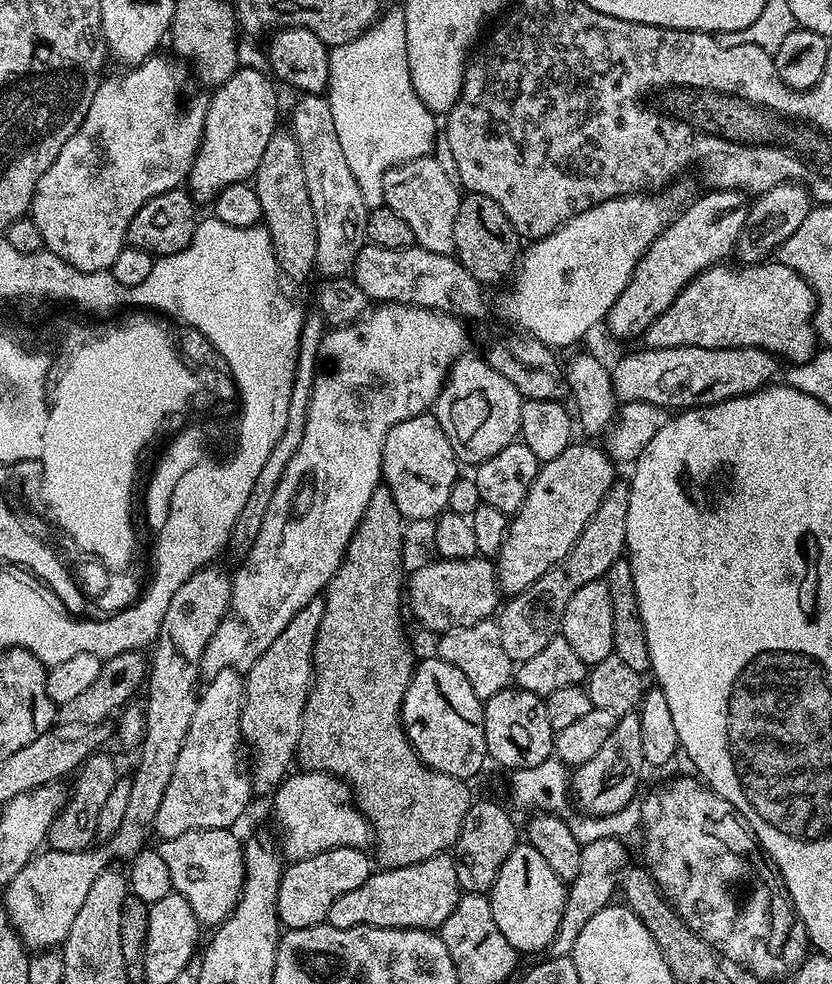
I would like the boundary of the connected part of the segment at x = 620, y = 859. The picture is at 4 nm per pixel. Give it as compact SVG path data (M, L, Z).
M608 837L581 847L582 866L578 870L578 878L574 878L567 885L562 918L558 922L558 930L551 944L546 949L548 956L571 956L574 942L578 942L578 934L582 934L586 922L590 922L590 918L594 918L598 910L613 903L618 892L620 874L629 863L628 852L624 849L624 845L626 844L623 839Z

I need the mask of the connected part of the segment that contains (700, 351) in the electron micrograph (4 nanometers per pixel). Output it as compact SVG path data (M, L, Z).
M674 346L673 348L641 347L641 352L632 352L616 364L612 372L612 388L620 402L650 402L665 410L703 408L706 404L721 404L735 396L745 396L765 387L777 379L777 357L765 348L703 348L702 346Z

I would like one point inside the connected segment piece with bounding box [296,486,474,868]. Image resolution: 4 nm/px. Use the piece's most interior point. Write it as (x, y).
(351, 728)

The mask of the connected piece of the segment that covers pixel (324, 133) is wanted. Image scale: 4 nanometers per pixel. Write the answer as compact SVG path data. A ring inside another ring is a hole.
M304 94L299 99L292 108L290 131L298 142L298 154L306 174L306 194L310 194L310 207L314 210L314 230L318 230L315 271L321 272L319 275L324 278L348 276L352 263L364 249L370 210L346 163L346 153L334 126L334 110L330 110L327 95Z

